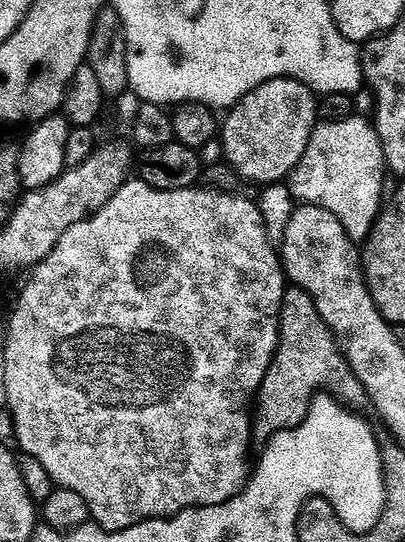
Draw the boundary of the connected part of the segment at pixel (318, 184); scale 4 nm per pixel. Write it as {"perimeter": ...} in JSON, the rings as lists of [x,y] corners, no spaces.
{"perimeter":[[[342,116],[315,126],[308,148],[290,174],[288,185],[295,203],[319,206],[332,212],[352,241],[362,244],[384,205],[382,189],[386,186],[386,178],[383,148],[373,125],[367,119],[365,122],[362,118]]]}

